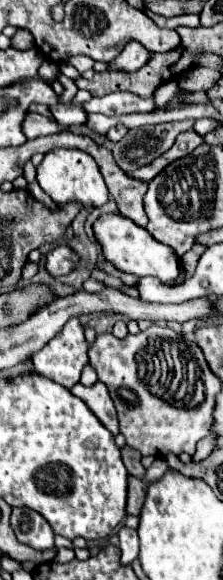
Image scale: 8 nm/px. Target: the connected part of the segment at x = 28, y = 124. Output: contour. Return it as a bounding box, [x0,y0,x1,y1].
[23,113,63,139]

